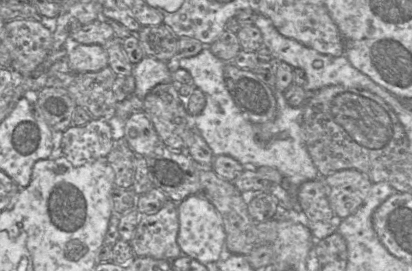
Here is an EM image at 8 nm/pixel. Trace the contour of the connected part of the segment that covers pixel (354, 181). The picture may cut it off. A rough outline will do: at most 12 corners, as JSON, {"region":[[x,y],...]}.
{"region":[[355,169],[322,178],[338,220],[364,203],[372,181]]}

